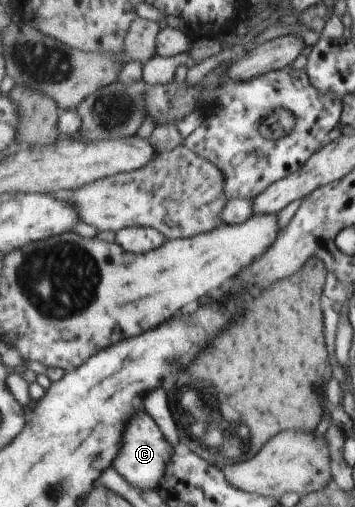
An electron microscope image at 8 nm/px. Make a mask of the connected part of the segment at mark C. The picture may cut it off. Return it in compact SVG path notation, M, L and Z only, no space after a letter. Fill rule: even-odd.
M144 410L136 414L136 418L130 420L128 430L124 434L124 446L120 450L120 456L116 460L116 468L120 474L131 482L135 487L150 490L156 489L160 479L167 473L167 466L174 454L174 445L166 438L160 424Z

